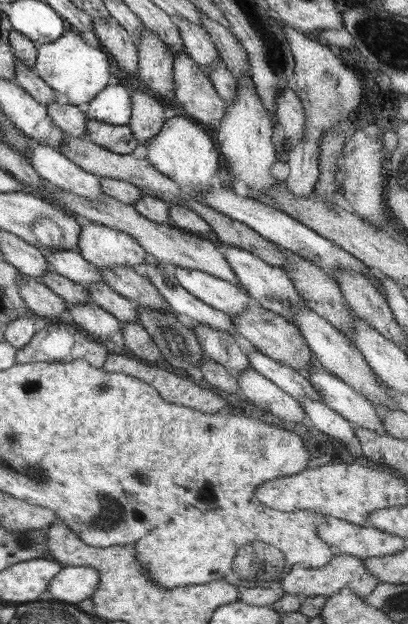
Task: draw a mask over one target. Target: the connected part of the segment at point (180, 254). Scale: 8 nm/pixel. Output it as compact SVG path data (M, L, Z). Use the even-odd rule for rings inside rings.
M47 181L46 187L43 187L43 191L48 196L51 196L60 206L70 209L81 221L102 224L120 232L130 234L132 239L136 240L149 256L153 256L158 262L168 265L170 268L179 266L184 267L184 269L199 270L224 281L230 281L232 285L242 288L242 284L238 282L238 278L230 268L224 255L208 239L175 228L169 224L150 221L147 217L138 213L133 205L126 205L105 194L101 196L99 201L91 201L90 199L79 197L74 193L63 191L60 187L55 187Z

